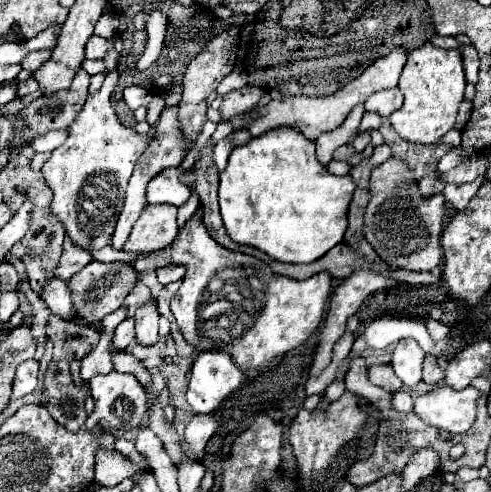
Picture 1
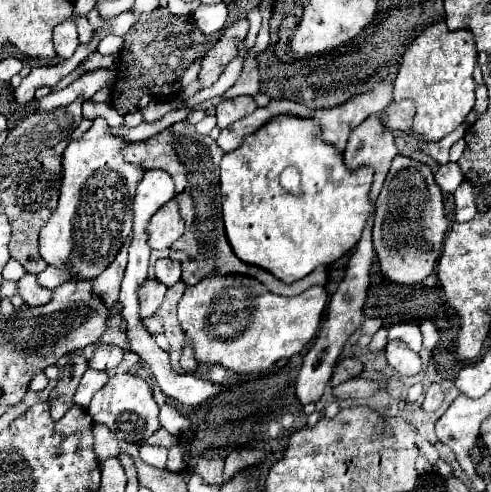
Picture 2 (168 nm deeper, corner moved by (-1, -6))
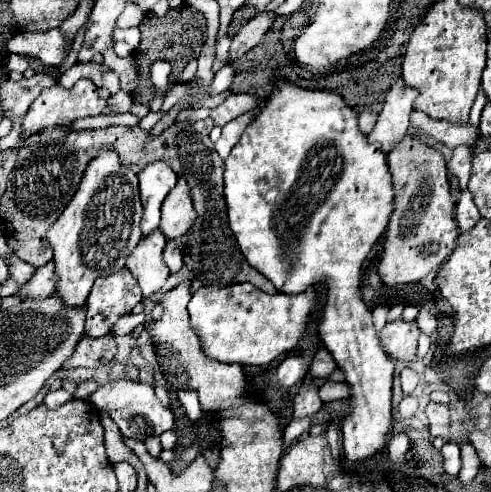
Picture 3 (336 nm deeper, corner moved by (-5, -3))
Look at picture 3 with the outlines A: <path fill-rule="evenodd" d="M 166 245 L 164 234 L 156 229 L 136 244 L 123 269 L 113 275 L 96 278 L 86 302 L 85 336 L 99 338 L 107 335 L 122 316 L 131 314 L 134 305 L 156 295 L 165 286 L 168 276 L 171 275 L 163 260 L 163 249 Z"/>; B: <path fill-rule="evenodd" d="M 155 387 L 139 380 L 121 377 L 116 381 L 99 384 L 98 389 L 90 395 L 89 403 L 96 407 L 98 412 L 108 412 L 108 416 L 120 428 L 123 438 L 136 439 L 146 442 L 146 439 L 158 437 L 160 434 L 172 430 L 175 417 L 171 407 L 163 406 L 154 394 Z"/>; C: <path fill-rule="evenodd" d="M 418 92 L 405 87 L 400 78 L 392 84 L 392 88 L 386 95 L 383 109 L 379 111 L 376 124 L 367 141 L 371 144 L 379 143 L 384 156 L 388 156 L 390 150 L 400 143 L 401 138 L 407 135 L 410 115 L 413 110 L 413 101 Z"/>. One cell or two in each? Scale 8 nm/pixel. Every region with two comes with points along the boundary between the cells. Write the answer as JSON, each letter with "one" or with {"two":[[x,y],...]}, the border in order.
{"A":{"two":[[124,266],[138,283],[142,299]]},"B":"one","C":"one"}

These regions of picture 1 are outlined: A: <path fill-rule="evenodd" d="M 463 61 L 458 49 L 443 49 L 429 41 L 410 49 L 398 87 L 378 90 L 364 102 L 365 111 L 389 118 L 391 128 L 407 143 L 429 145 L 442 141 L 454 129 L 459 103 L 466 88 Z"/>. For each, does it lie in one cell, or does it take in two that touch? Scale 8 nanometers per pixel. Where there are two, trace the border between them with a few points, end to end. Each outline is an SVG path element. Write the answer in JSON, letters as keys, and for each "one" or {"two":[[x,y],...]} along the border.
{"A":{"two":[[398,86],[403,97],[402,104],[387,116]]}}

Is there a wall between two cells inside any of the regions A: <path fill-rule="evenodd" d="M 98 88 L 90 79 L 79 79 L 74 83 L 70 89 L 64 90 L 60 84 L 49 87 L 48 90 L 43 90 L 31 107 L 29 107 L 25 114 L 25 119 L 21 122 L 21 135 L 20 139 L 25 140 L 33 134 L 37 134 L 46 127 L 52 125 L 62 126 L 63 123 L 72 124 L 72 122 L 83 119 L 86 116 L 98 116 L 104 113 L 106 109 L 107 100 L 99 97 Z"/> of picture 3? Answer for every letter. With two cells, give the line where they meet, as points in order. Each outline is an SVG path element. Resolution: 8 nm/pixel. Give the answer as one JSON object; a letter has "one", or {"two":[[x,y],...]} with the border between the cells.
{"A":"one"}

